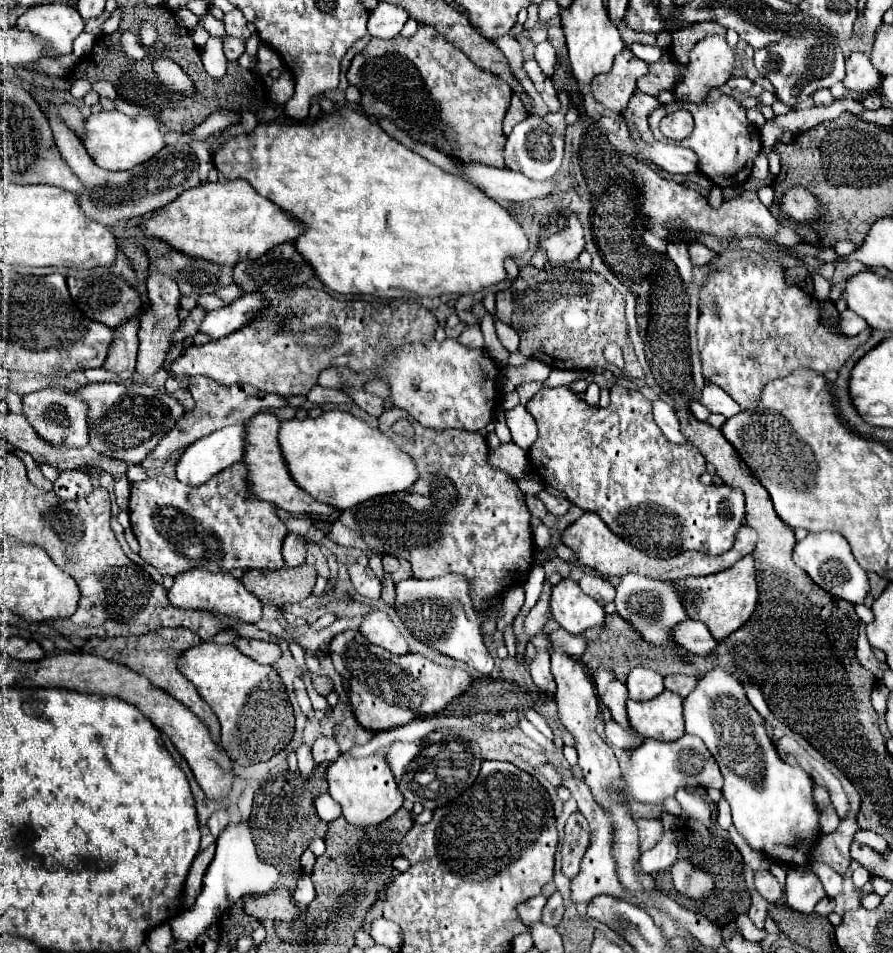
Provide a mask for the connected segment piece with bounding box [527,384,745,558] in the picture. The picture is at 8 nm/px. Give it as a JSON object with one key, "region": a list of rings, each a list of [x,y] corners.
{"region":[[[615,384],[611,388],[611,404],[607,408],[599,408],[599,406],[589,406],[587,402],[577,398],[577,394],[573,394],[567,386],[563,386],[563,388],[541,388],[529,400],[527,410],[531,412],[531,416],[535,418],[535,422],[539,426],[539,438],[529,448],[531,470],[545,484],[561,490],[573,504],[581,506],[583,510],[595,512],[611,528],[613,534],[617,534],[619,538],[623,538],[631,546],[641,548],[647,554],[657,554],[659,558],[671,558],[671,554],[681,554],[681,552],[687,552],[687,550],[697,550],[697,552],[703,552],[703,554],[723,554],[723,552],[727,552],[733,546],[735,534],[737,534],[739,526],[743,526],[743,518],[745,518],[745,496],[743,496],[743,492],[737,490],[737,488],[731,488],[727,484],[721,484],[721,486],[717,486],[717,484],[701,484],[699,476],[705,472],[705,458],[703,458],[703,454],[691,442],[685,442],[683,446],[675,446],[673,442],[667,442],[667,438],[663,436],[663,432],[659,430],[659,426],[653,420],[651,400],[647,400],[639,390],[629,390],[625,386]]]}

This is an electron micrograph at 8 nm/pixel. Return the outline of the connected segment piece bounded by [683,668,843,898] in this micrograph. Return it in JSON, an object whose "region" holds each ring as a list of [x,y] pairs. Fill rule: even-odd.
{"region":[[[709,670],[697,678],[697,686],[683,700],[685,730],[699,736],[725,778],[723,798],[733,812],[733,824],[739,834],[757,852],[773,860],[805,866],[813,870],[829,898],[843,892],[843,878],[823,862],[813,858],[813,844],[819,830],[819,810],[813,800],[813,778],[799,766],[789,766],[777,754],[767,736],[765,720],[757,714],[745,696],[745,688],[725,670]]]}

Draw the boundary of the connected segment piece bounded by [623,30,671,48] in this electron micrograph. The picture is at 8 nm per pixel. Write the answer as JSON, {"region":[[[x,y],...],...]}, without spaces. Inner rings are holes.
{"region":[[[663,30],[659,34],[645,34],[645,38],[623,38],[625,46],[629,48],[633,42],[639,44],[651,44],[651,46],[659,46],[659,48],[669,48],[671,46],[671,32]]]}

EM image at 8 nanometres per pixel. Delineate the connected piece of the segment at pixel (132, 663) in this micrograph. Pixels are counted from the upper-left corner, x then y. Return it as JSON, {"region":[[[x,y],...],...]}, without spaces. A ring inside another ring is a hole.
{"region":[[[159,628],[157,632],[149,632],[145,636],[127,636],[127,638],[89,638],[85,640],[85,646],[81,648],[83,654],[97,654],[103,656],[107,660],[125,664],[127,668],[131,668],[133,672],[139,672],[141,676],[149,678],[153,686],[161,688],[163,692],[167,692],[169,696],[173,696],[175,700],[179,700],[181,704],[185,704],[191,712],[195,712],[197,718],[201,718],[209,732],[211,738],[215,740],[215,744],[219,744],[219,722],[215,712],[207,706],[207,702],[197,694],[197,690],[193,688],[193,684],[177,670],[177,658],[181,656],[181,652],[185,652],[187,648],[193,646],[191,640],[199,640],[197,634],[193,634],[187,628]]]}

